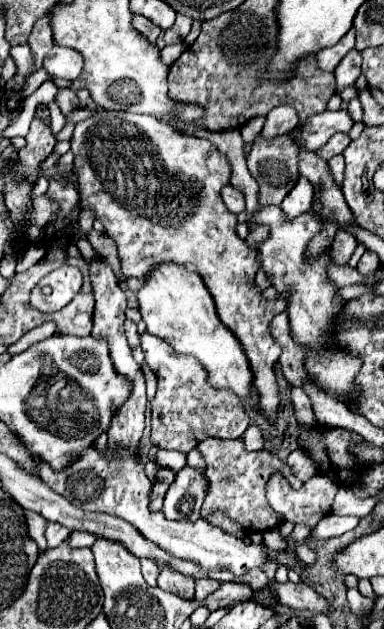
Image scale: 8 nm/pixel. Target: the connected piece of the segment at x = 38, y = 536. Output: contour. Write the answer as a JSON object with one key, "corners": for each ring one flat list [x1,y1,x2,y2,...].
{"corners":[[26,510,24,516,26,516,26,524,28,524,28,536,38,544,40,552,46,552,46,548,48,548,44,544,44,524,46,524,46,520,42,516,36,516,36,512,30,512,30,510]]}

